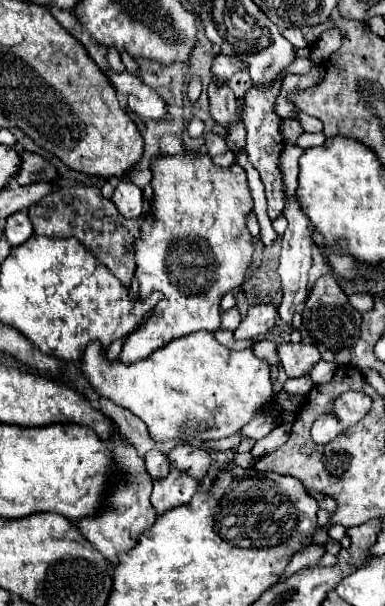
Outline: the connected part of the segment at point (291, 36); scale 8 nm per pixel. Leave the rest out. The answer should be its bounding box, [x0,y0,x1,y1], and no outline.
[282,28,310,48]

